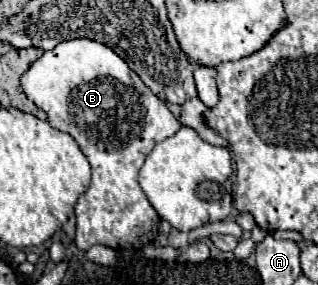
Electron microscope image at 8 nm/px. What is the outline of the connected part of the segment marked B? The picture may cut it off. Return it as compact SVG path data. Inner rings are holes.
M70 39L58 43L52 51L34 61L28 71L20 77L20 85L26 97L48 115L48 123L64 133L70 133L80 145L82 153L92 165L92 183L88 191L76 203L76 247L88 251L92 245L106 245L116 251L142 249L158 237L160 217L146 199L138 185L138 171L146 155L158 141L174 135L182 125L168 111L162 99L158 99L140 77L120 59L110 47L92 39Z

